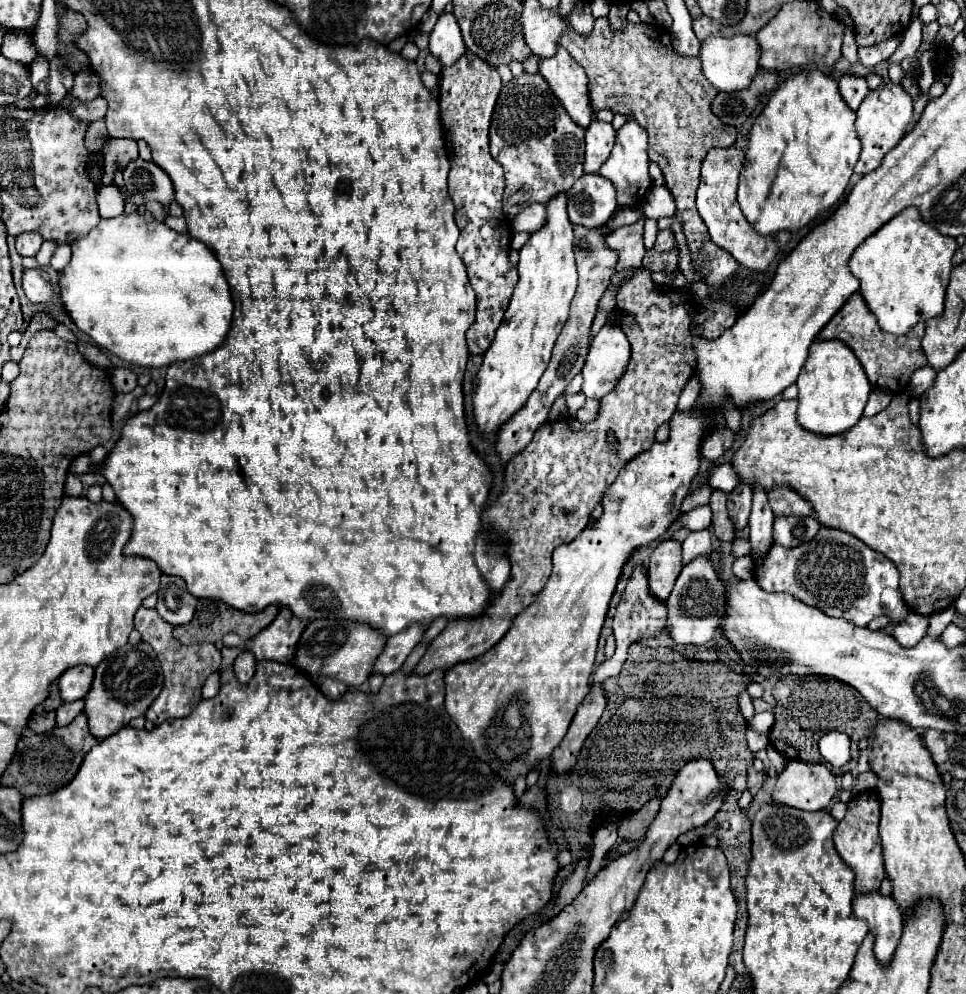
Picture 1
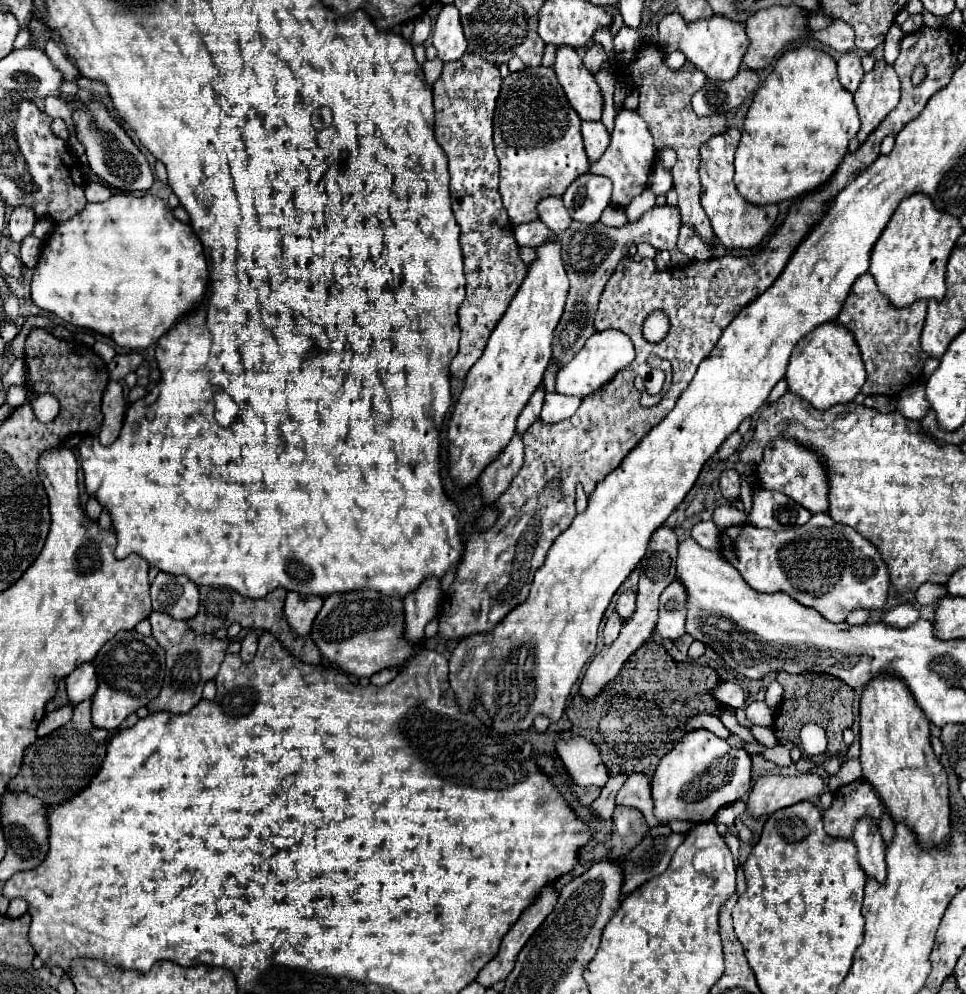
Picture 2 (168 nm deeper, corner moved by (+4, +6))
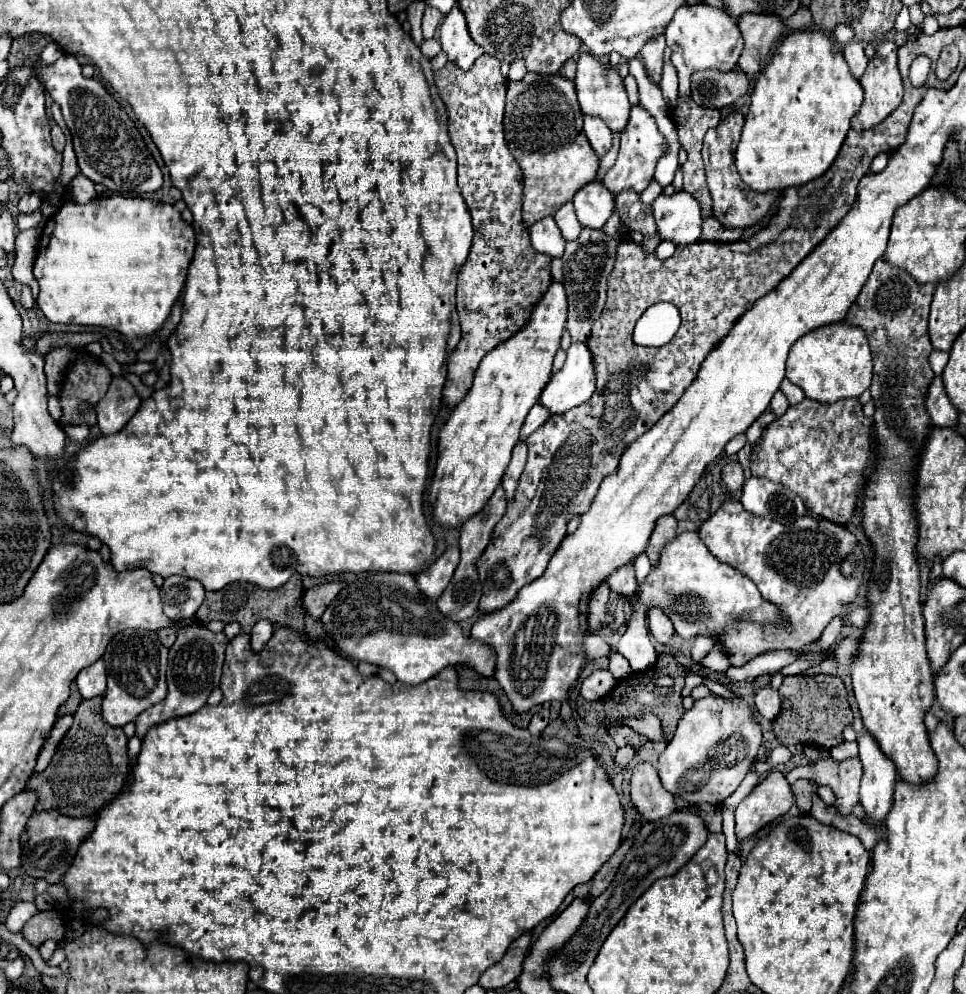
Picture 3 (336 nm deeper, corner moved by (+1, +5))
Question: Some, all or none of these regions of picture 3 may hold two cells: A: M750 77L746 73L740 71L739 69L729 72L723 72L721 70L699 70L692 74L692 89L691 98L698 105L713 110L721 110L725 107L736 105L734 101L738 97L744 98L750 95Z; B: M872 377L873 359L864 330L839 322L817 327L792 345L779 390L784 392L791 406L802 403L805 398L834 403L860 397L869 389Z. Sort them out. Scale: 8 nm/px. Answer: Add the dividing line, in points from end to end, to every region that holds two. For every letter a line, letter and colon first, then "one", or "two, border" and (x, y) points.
A: one
B: two, border (785, 378), (789, 378), (806, 397)

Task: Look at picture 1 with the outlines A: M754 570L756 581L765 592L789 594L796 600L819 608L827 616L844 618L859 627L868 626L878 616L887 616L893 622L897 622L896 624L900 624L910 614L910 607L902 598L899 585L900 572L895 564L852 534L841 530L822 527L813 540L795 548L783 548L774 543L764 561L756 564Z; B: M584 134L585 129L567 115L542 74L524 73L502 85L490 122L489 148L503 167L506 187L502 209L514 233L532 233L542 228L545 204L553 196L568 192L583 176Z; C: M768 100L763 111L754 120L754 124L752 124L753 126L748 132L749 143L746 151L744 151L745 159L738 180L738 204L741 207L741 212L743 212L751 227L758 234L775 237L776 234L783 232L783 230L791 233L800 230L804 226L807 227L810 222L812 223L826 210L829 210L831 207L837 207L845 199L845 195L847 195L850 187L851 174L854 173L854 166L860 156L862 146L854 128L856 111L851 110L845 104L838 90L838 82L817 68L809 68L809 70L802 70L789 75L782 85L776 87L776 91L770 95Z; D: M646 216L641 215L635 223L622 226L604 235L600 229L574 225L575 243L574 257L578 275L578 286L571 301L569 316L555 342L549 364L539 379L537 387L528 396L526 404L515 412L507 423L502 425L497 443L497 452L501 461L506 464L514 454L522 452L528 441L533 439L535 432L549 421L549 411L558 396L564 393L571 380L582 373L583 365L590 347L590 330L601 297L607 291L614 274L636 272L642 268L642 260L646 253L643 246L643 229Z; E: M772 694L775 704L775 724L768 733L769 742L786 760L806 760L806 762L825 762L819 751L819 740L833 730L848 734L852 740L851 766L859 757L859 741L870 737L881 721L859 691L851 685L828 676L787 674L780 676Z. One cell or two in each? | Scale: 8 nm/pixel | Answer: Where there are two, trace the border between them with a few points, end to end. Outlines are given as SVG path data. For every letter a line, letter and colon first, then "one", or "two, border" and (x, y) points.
A: one
B: two, border (544, 204), (542, 202), (529, 203), (510, 219)
C: one
D: two, border (604, 235), (603, 241), (616, 253), (615, 273)
E: one

